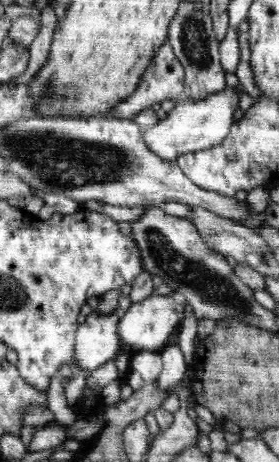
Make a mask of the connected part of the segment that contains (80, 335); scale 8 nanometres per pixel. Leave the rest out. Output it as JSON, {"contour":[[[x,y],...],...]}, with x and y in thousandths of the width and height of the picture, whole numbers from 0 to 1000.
{"contour":[[[330,673],[269,721],[265,768],[305,814],[419,771],[430,755],[423,690],[412,673],[362,682]]]}

